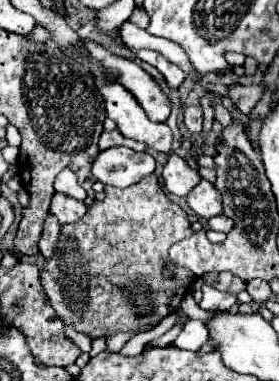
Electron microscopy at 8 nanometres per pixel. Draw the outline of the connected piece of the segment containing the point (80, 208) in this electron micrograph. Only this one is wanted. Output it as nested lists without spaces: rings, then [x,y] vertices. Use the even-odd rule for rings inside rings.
[[[55,193],[53,199],[51,199],[51,209],[49,209],[57,219],[59,223],[73,223],[77,219],[81,219],[81,215],[87,211],[85,203],[83,201],[77,201],[69,195],[63,195],[63,193]]]

